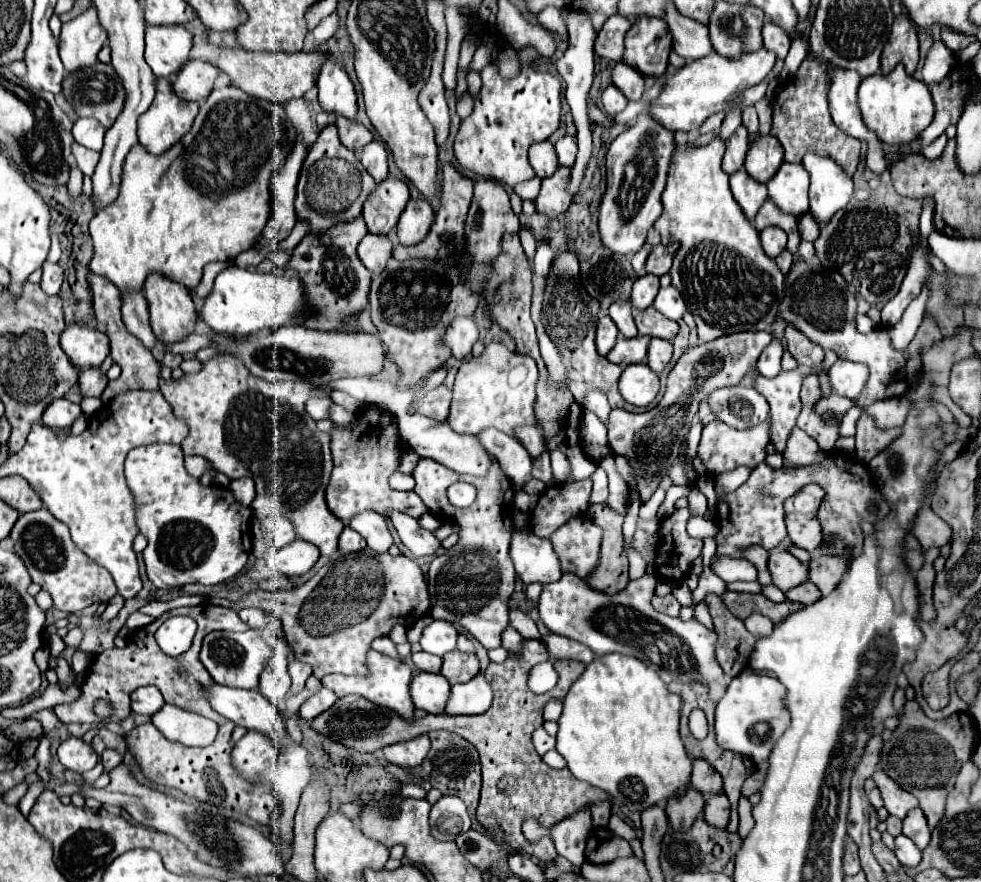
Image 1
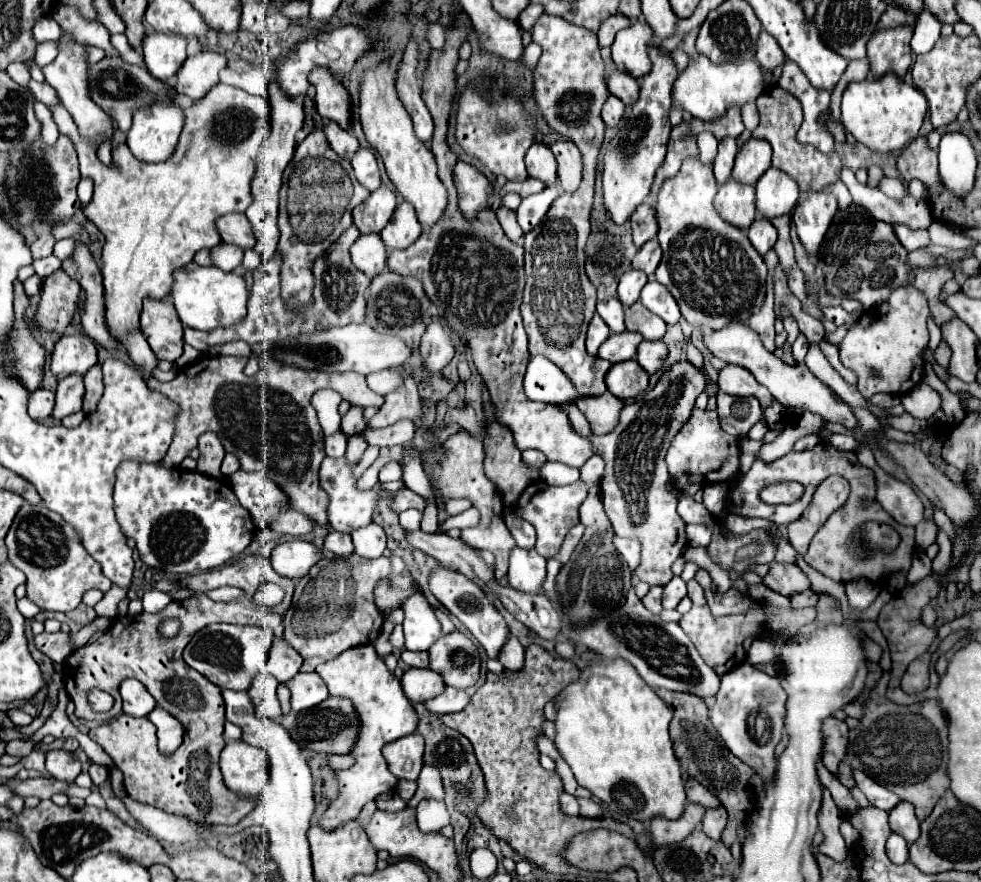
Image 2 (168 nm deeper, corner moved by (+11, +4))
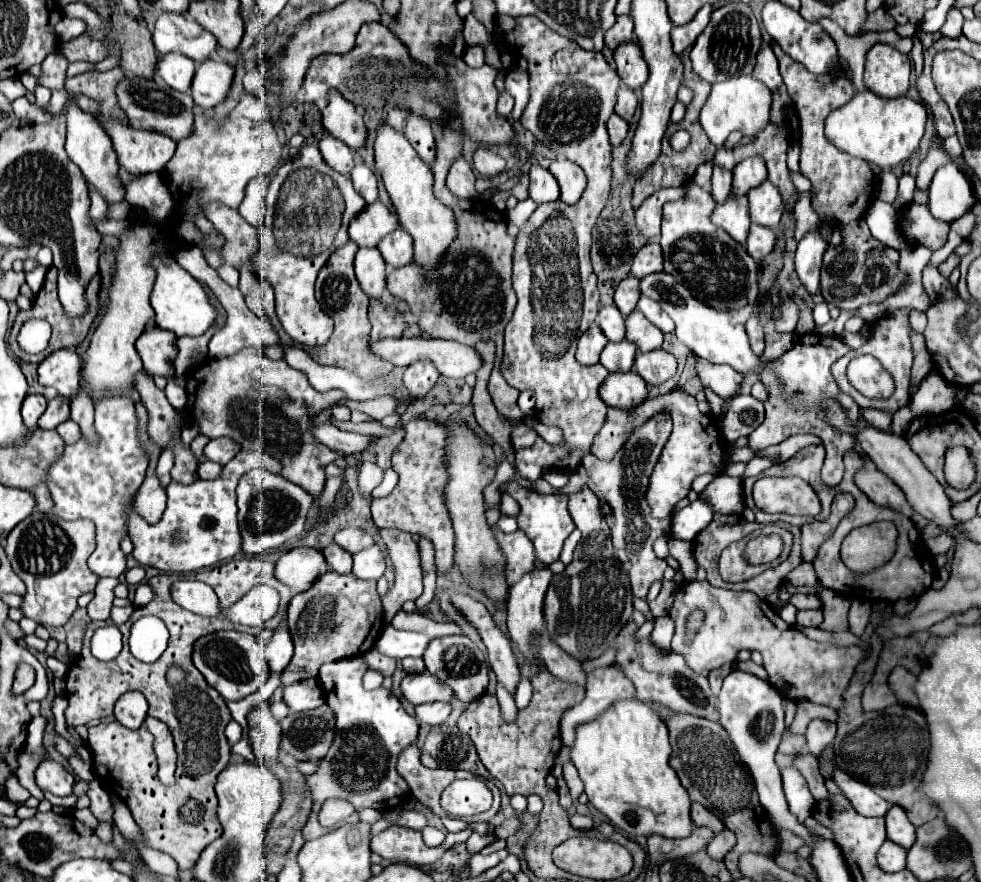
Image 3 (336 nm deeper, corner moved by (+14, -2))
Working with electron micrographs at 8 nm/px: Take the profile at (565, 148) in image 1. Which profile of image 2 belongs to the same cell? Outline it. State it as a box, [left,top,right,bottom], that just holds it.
[551,139,581,191]

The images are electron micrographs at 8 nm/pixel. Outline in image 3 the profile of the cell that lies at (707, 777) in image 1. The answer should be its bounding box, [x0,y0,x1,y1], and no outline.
[692,803,724,833]

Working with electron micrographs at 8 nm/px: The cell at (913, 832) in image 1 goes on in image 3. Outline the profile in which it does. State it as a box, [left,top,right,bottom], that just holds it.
[886,807,914,849]

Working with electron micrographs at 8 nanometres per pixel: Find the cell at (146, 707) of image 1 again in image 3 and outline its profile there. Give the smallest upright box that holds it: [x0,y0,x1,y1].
[114,691,148,729]

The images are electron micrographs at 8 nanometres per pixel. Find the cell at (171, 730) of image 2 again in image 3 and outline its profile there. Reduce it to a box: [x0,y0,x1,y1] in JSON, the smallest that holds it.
[144,717,176,785]

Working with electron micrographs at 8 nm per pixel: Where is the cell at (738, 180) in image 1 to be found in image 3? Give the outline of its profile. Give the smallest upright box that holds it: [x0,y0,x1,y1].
[712,197,750,243]

